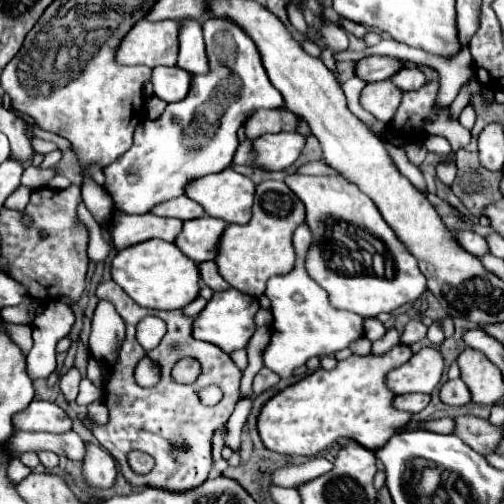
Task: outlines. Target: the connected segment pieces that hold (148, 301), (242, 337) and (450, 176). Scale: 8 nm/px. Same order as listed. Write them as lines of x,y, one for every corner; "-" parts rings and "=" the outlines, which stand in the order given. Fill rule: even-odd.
146,240
120,250
112,260
112,280
118,282
136,304
156,310
184,308
200,292
198,264
184,256
176,244
164,240
=
226,290
226,292
214,292
212,300
206,304
206,308
196,316
194,324
192,324
192,336
196,340
204,340
210,344
220,346
224,352
232,352
238,348
246,348
248,340
252,338
256,324
254,324
254,314
258,312
258,300
242,294
240,290
=
442,162
442,164
438,164
438,178
446,186
452,186
452,182
456,178
456,164
454,162

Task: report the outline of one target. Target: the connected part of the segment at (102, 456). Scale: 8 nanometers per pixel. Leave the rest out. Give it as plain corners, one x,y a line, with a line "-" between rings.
86,442
84,458
84,478
94,488
110,488
116,480
116,464
112,456
94,442

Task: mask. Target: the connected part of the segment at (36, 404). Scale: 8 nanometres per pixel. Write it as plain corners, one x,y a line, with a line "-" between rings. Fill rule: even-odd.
32,400
26,410
14,414
14,428
28,432
56,432
62,434
72,430
72,420
66,416
62,408
52,402

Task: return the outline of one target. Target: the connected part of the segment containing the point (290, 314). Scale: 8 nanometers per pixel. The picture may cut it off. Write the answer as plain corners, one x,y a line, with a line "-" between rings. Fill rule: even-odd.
306,224
298,226
294,232
294,250
296,250
296,266
286,276
274,276
268,280
266,296
272,306
272,314
276,308
276,324
272,324
272,336
268,346
262,352
264,366
280,374
280,378
290,378
292,370
304,366
310,356
326,356
334,354
342,348
348,348
350,342
364,336
364,318
360,314
338,310
330,304
328,292
318,286
306,272
306,254
314,244
312,232

